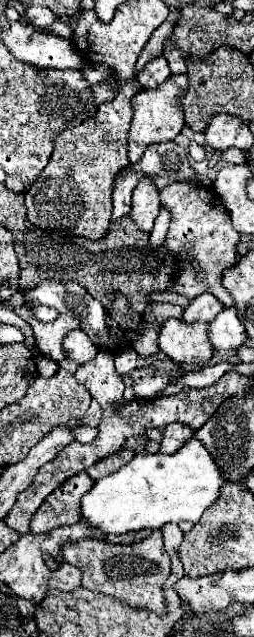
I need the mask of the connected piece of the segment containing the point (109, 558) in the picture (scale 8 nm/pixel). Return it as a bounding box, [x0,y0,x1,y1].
[61,529,171,615]

